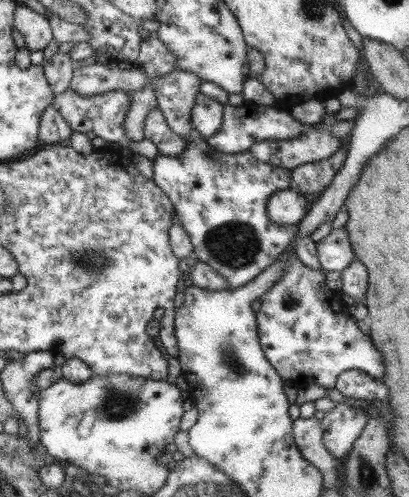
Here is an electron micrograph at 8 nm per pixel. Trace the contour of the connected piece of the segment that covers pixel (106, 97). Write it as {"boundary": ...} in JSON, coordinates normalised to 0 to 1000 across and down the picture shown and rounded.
{"boundary":[[[171,177],[154,189],[132,193],[122,205],[122,211],[149,231],[176,264],[227,266],[232,274],[257,282],[264,292],[303,282],[301,243],[313,209],[313,185],[306,181],[274,181],[220,197],[203,197]]]}

